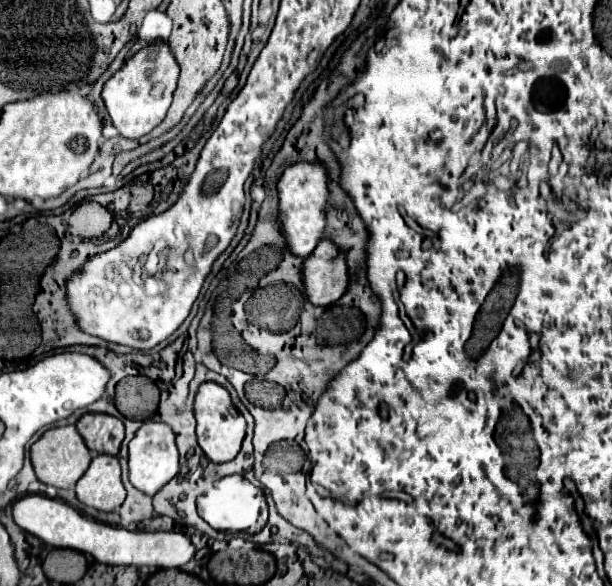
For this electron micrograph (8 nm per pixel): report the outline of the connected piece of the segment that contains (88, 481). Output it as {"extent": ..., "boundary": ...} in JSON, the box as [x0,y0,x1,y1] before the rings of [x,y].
{"extent":[76,455,126,511],"boundary":[[[94,455],[88,471],[76,483],[76,497],[98,511],[116,511],[126,497],[118,457]]]}

